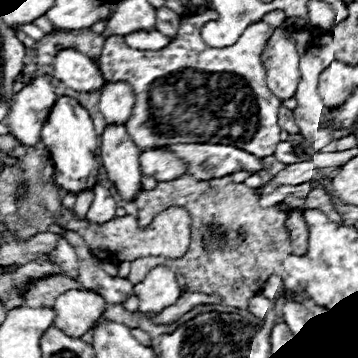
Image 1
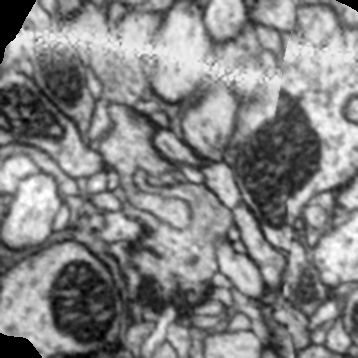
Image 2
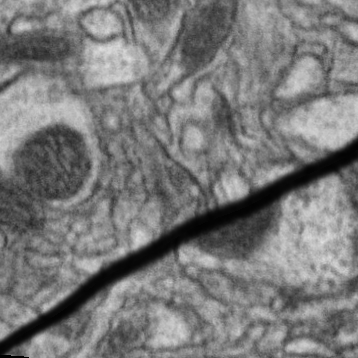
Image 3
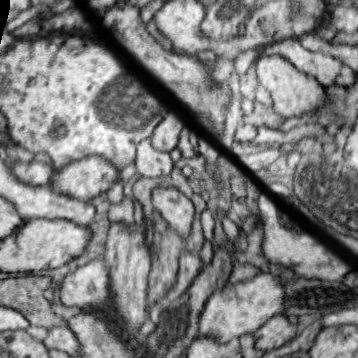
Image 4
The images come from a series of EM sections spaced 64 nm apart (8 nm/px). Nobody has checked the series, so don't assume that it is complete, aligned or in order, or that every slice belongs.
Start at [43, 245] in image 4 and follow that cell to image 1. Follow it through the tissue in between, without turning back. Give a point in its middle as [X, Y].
[72, 136]

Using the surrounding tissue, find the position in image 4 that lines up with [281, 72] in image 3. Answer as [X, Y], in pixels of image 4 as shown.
[93, 289]

